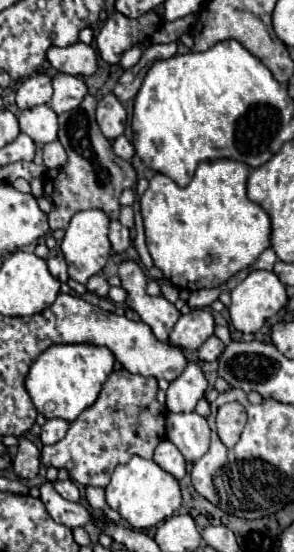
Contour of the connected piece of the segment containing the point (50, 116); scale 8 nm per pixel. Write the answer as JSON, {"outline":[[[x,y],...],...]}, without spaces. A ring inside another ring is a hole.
{"outline":[[[38,105],[24,109],[18,117],[20,121],[20,131],[32,137],[32,141],[40,147],[44,143],[56,141],[56,131],[58,131],[58,119],[56,113],[48,105]]]}

